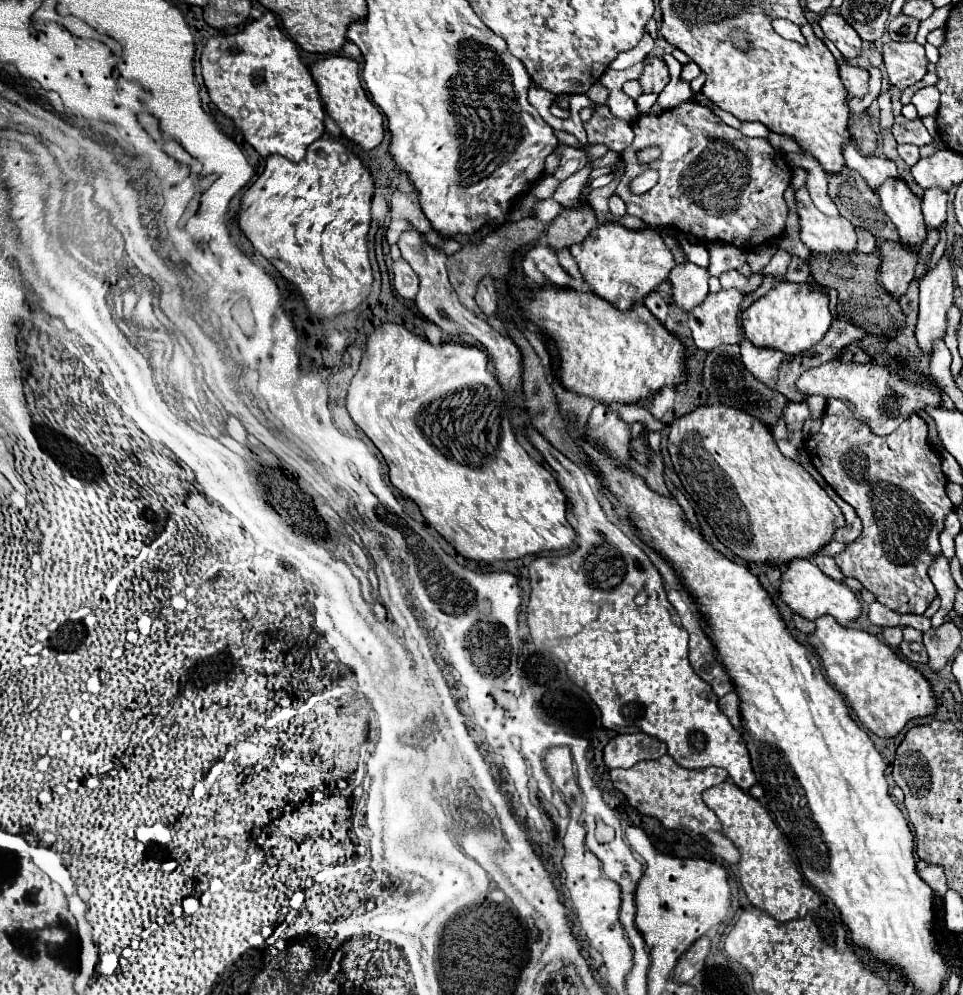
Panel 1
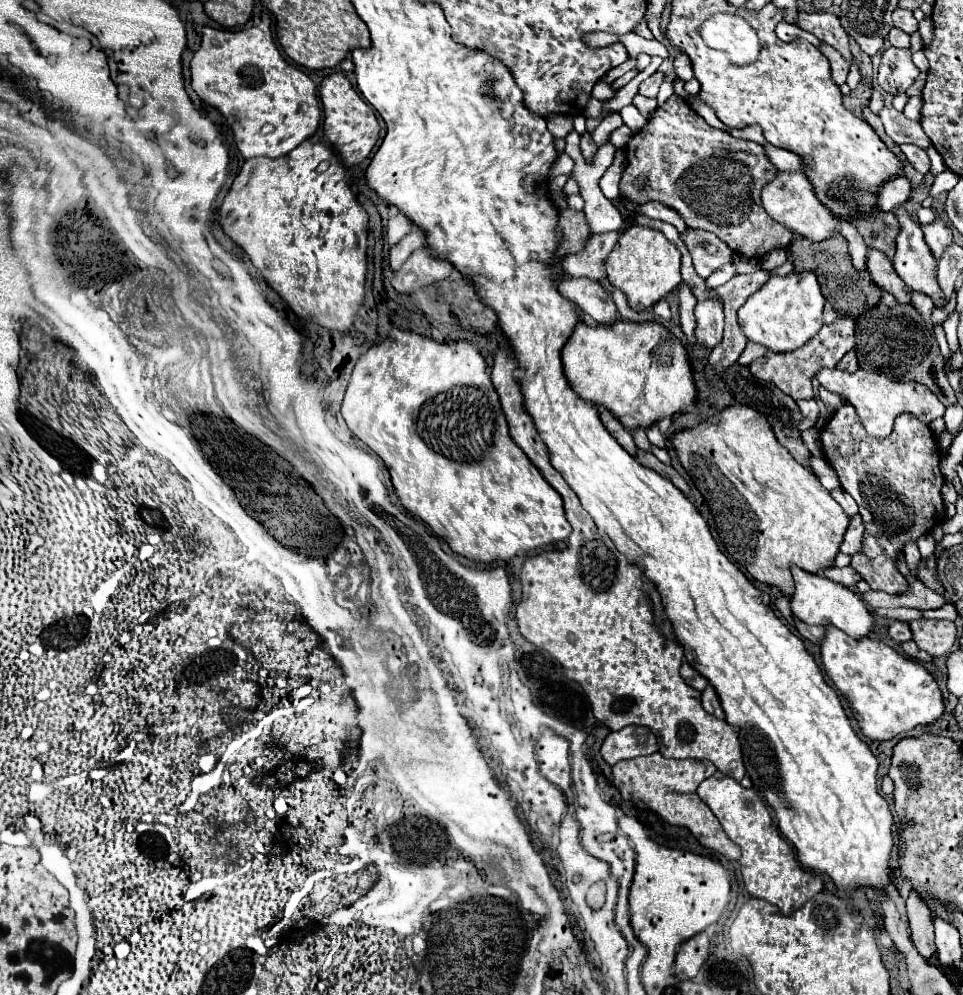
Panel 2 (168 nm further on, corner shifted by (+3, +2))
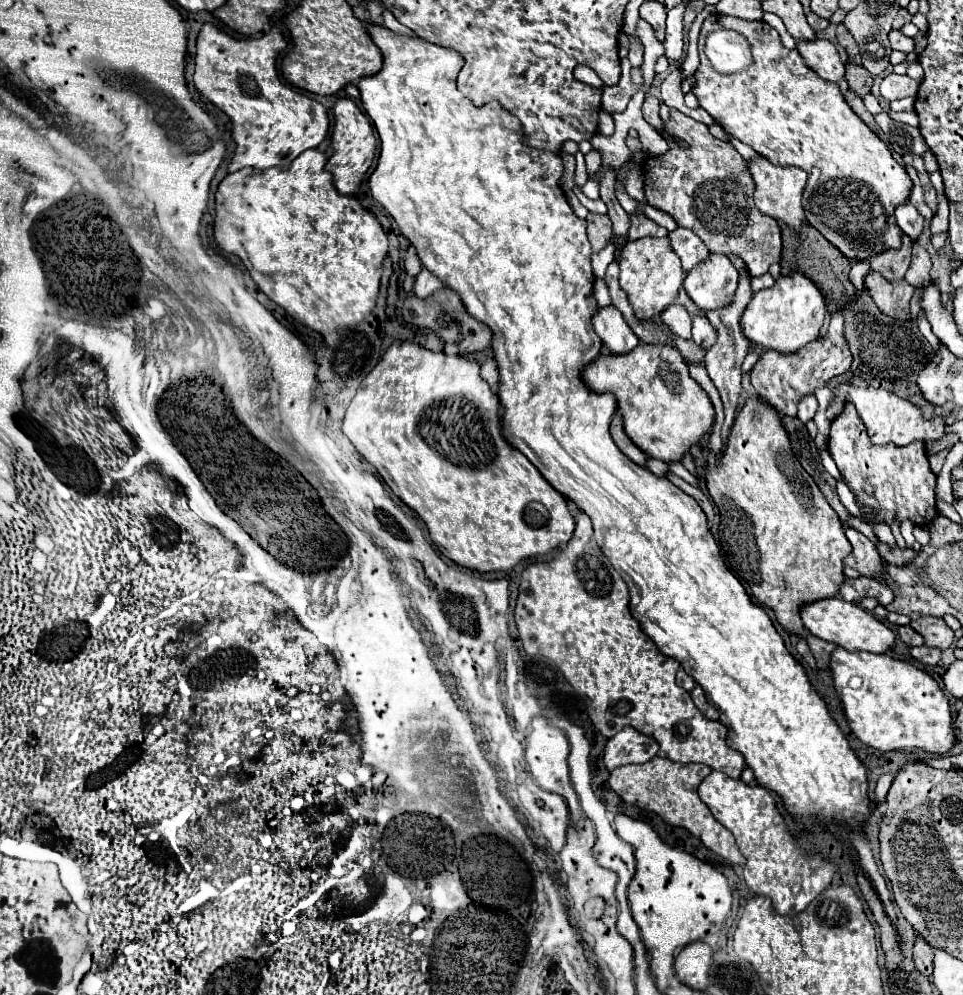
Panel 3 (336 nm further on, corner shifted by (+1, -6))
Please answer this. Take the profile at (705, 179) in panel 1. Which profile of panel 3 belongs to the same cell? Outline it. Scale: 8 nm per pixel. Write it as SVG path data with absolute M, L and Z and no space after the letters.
M671 109L671 117L669 121L665 121L665 127L661 129L661 133L669 145L667 153L645 155L645 161L643 161L643 183L645 183L643 187L645 187L645 197L649 205L673 215L679 227L687 227L695 235L699 235L713 253L735 253L737 257L741 257L751 277L767 273L773 263L781 261L781 249L783 249L781 229L775 219L763 215L757 209L753 201L755 181L747 169L745 159L737 153L737 149L731 143L715 139L709 133L707 125L697 123L695 119L683 115L677 109Z

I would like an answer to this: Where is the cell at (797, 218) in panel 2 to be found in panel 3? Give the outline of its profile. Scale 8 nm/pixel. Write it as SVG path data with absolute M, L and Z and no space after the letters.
M757 159L757 161L747 161L749 171L755 179L755 205L769 217L773 217L775 221L783 221L785 225L789 225L795 231L803 231L803 227L807 225L805 219L805 211L801 207L801 187L805 187L807 181L807 173L803 173L803 169L799 167L775 167L773 163L769 163L767 159Z

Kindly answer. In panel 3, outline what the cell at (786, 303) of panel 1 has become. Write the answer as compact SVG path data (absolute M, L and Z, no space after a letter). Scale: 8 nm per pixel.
M789 273L779 277L771 289L763 289L753 295L741 317L741 331L755 349L775 349L783 355L789 355L819 339L825 315L825 299L813 281L801 273Z

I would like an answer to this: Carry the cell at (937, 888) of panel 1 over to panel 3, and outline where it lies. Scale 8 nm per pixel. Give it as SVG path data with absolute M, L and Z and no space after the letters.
M915 937L913 961L915 961L915 969L919 973L923 973L925 977L931 977L931 973L933 973L933 947L921 937Z

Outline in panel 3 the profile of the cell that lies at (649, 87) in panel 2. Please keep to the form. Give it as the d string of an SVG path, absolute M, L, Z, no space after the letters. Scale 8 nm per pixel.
M647 95L643 103L643 117L649 125L653 125L657 131L663 129L663 121L659 119L659 99L655 95Z

